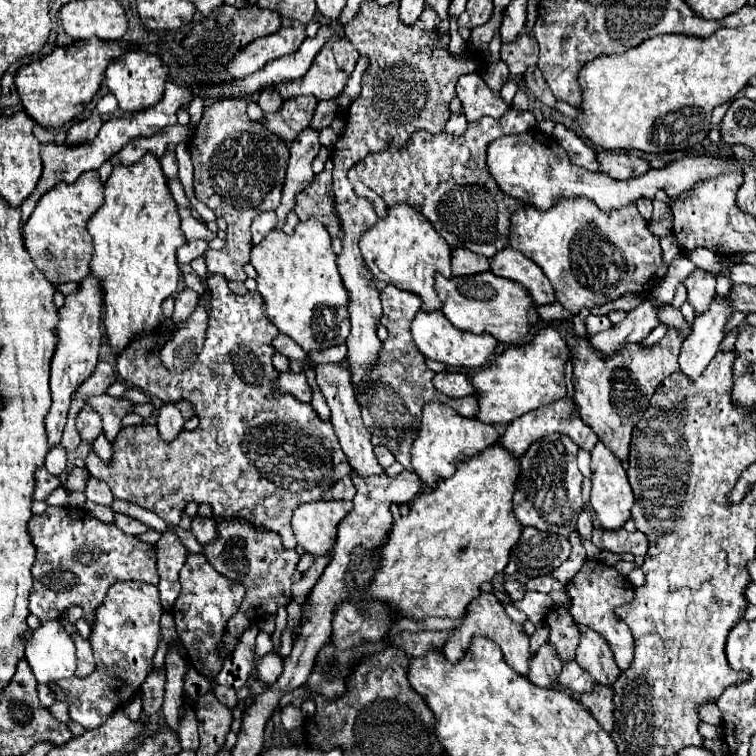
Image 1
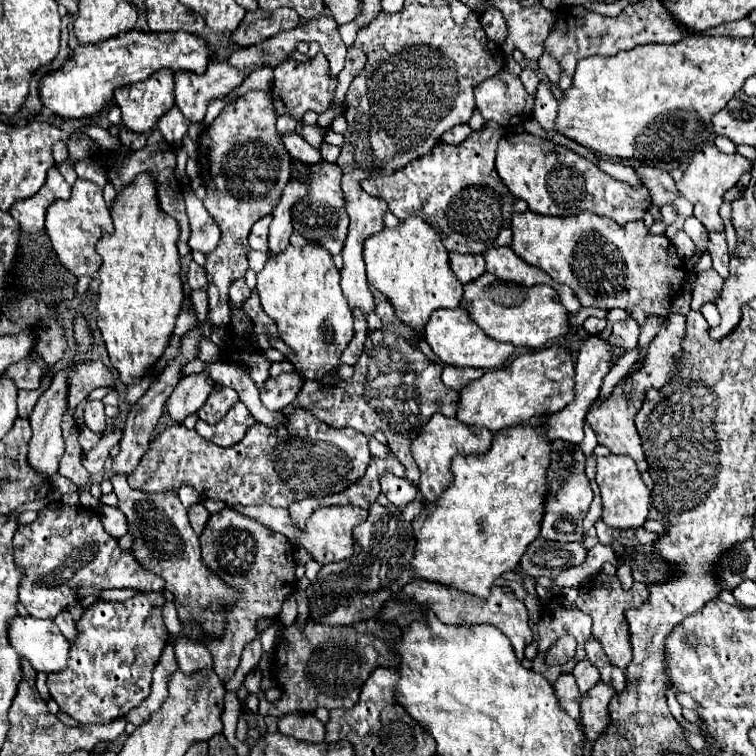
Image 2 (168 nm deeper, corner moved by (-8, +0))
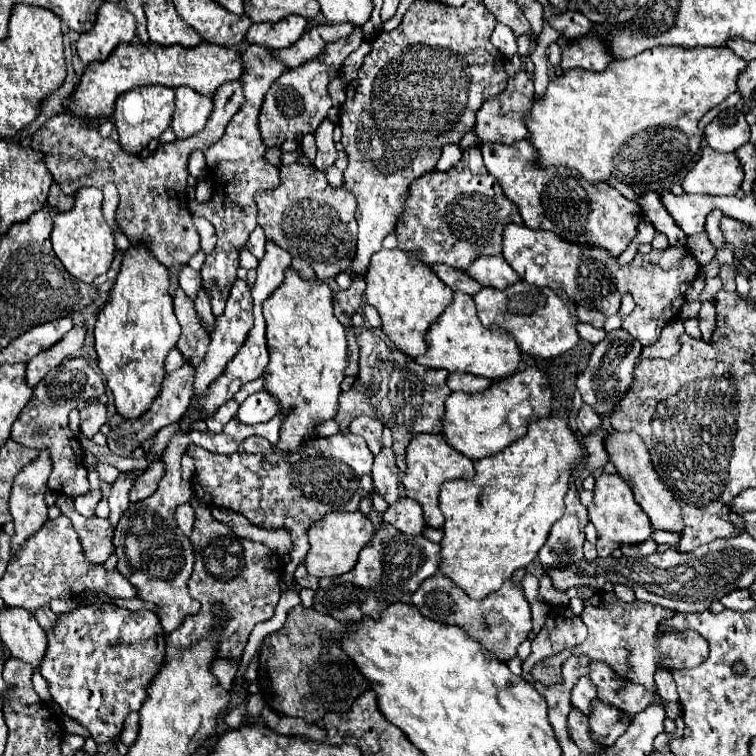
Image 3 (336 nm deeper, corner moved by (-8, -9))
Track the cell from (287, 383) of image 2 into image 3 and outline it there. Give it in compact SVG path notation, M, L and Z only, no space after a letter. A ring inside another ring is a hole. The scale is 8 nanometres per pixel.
M258 391L240 405L234 419L238 419L242 425L256 425L270 421L276 413L278 401L274 401L274 397L270 397L266 391Z

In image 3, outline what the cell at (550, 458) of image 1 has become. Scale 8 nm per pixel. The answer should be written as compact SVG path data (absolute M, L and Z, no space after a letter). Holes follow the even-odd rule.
M572 485L566 495L566 515L552 525L552 531L538 553L544 569L562 569L582 559L586 523L586 507L576 495L576 485Z

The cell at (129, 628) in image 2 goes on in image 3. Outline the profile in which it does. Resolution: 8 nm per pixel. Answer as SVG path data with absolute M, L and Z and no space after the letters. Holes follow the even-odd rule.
M114 603L82 605L70 613L58 615L56 625L46 631L46 639L48 647L38 671L48 681L52 699L68 717L86 727L96 743L108 743L116 739L122 731L124 719L128 717L128 713L142 707L142 699L146 699L150 681L162 669L166 635L162 633L162 625L158 625L158 617L154 617L154 613L146 609L128 611Z

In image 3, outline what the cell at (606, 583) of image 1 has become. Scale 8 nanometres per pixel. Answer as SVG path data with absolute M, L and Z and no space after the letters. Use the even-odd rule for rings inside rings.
M596 591L584 603L582 621L588 627L588 639L582 643L580 653L586 653L592 661L608 663L616 673L622 673L622 677L628 677L632 683L643 685L650 693L654 693L654 671L658 665L686 669L698 667L708 657L708 641L696 631L668 631L658 637L660 621L670 617L674 617L674 611L660 605L640 601L626 603L620 599L608 604L603 600L602 592Z

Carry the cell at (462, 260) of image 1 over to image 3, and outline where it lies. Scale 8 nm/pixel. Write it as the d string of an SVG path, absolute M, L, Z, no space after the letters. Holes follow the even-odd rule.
M434 263L430 265L430 269L438 275L438 279L442 283L446 283L452 291L462 291L462 293L468 293L468 295L476 295L482 285L478 285L478 281L466 277L464 271L458 271L458 269L450 269L450 265L442 265L442 263Z

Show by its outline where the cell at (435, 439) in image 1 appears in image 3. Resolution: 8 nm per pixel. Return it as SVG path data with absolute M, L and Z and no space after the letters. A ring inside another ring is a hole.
M420 433L418 437L414 437L406 449L406 473L402 475L402 485L406 491L406 497L414 499L422 511L424 511L424 521L428 527L440 529L444 523L442 511L438 509L438 493L440 493L440 485L444 481L452 481L452 479L470 479L474 477L474 463L464 457L462 453L454 451L450 445L444 443L444 437L438 435L428 435L428 433Z

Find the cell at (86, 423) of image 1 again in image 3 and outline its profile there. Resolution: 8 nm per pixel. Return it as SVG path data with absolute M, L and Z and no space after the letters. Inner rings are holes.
M92 401L90 405L80 409L80 431L86 437L94 437L104 423L106 423L106 405Z

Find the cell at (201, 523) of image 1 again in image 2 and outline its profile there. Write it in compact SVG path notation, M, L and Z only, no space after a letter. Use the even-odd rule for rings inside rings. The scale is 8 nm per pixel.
M196 504L196 506L192 506L188 510L188 518L190 518L190 524L192 524L194 532L196 534L202 534L202 530L204 530L208 518L210 518L210 512L202 504Z

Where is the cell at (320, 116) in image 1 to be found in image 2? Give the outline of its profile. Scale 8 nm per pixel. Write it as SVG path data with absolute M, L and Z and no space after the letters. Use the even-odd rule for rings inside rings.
M298 124L298 128L296 128L296 132L298 134L302 134L306 140L308 140L308 144L312 144L314 148L319 149L322 146L322 142L324 142L324 134L328 132L328 128L324 128L324 126L320 126L320 124L314 124L314 126L306 126L306 124Z

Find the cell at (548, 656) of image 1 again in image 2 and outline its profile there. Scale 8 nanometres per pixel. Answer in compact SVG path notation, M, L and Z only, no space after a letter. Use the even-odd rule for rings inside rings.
M560 674L554 682L554 690L564 704L564 710L572 718L580 720L580 698L582 698L582 694L578 690L578 684L576 684L574 676L572 674Z

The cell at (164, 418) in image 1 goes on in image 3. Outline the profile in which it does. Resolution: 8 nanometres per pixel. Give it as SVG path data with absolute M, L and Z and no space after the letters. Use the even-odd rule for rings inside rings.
M236 279L232 289L230 289L228 301L226 301L226 309L220 317L216 317L216 327L210 333L210 345L208 345L208 353L204 357L204 361L196 367L196 381L194 381L194 389L196 395L204 393L210 385L210 381L214 381L218 377L218 373L222 373L222 369L226 367L226 363L238 353L238 349L242 347L242 341L246 341L246 333L250 331L250 325L254 325L252 321L252 305L250 305L252 297L250 297L250 287L244 279Z

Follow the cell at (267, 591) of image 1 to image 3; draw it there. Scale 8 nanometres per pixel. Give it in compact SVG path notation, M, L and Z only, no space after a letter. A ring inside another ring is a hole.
M196 497L190 499L190 505L194 507L196 515L194 529L190 535L196 561L194 561L194 573L188 579L188 591L190 597L202 603L202 609L200 613L186 617L184 623L174 633L168 635L168 641L174 647L190 647L198 643L202 637L210 633L210 627L216 625L212 607L220 603L232 615L232 619L226 623L226 629L220 635L218 657L238 659L242 657L252 627L260 621L268 621L274 615L274 609L280 599L278 577L282 575L282 561L266 545L232 535L232 531L226 525L218 523L212 517L210 509L202 505L202 501L198 501Z

